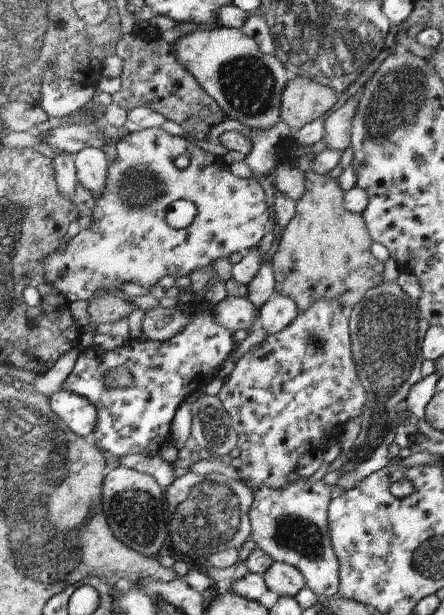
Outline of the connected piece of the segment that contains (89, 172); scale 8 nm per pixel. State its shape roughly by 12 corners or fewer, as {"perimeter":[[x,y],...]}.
{"perimeter":[[95,147],[75,156],[76,177],[95,199],[104,195],[108,158]]}

